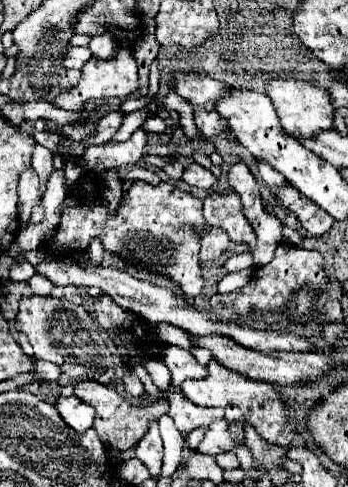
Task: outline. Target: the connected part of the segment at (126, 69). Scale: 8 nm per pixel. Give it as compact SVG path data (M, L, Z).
M120 48L120 52L114 58L102 60L92 56L84 68L82 68L82 78L78 82L76 88L64 92L58 100L54 100L56 106L66 108L66 110L84 110L84 102L88 100L102 100L102 98L128 98L132 92L138 90L138 70L136 70L136 60L132 56L132 52L124 52L124 48Z

